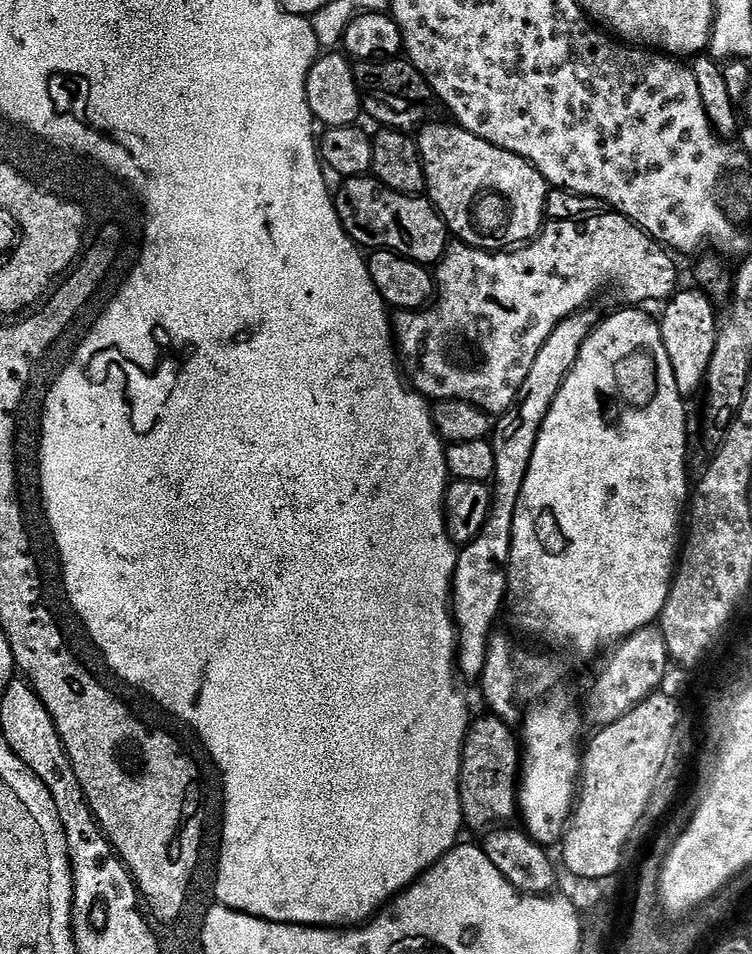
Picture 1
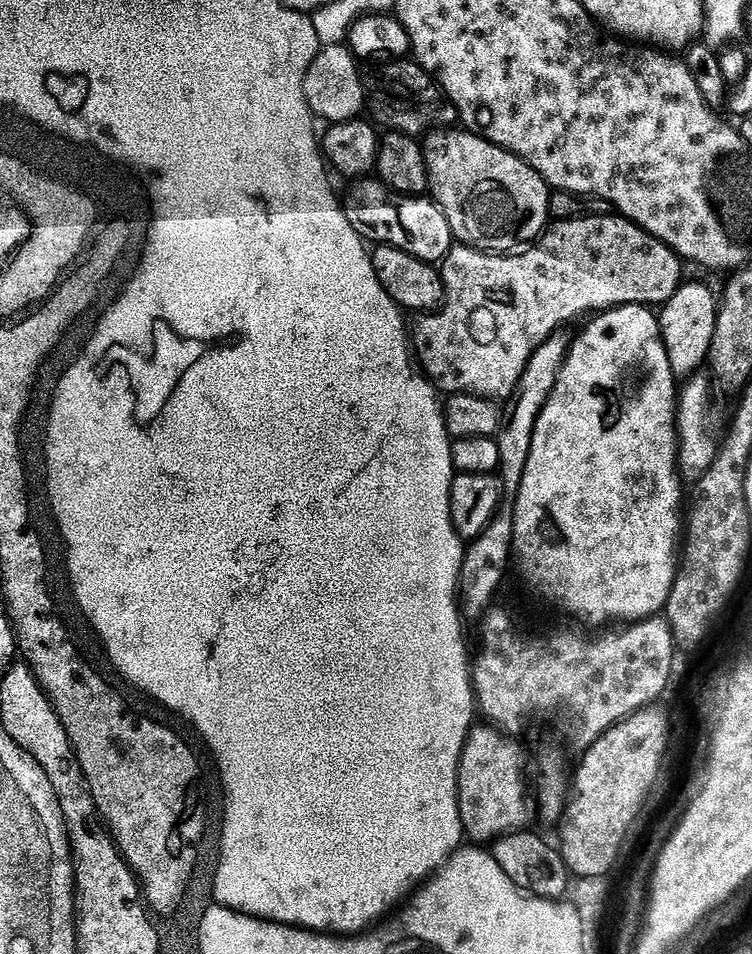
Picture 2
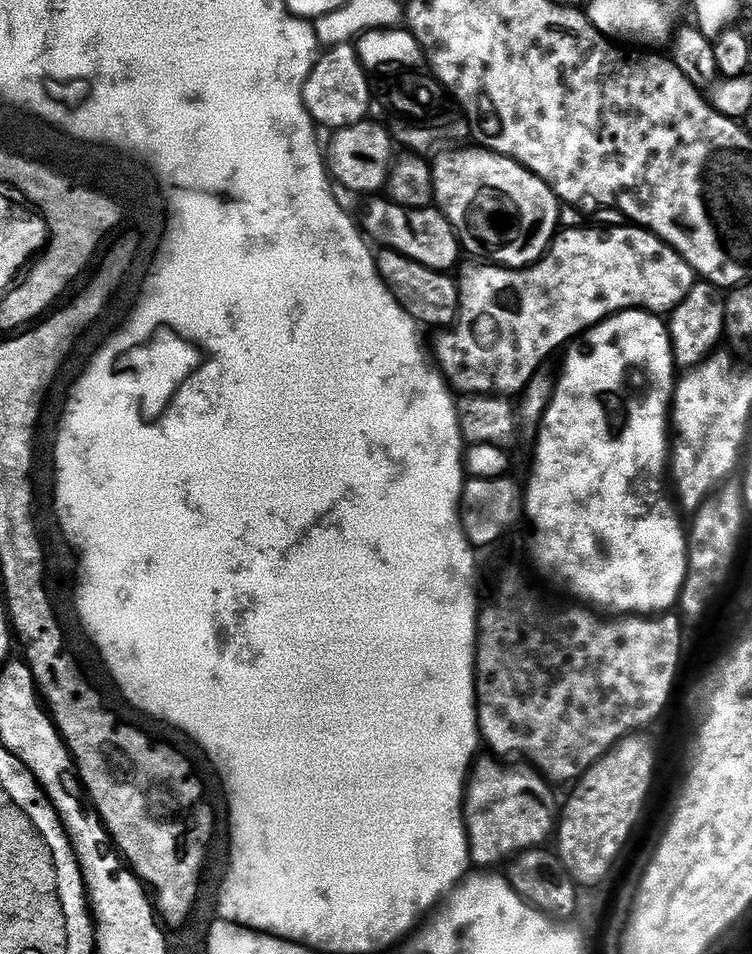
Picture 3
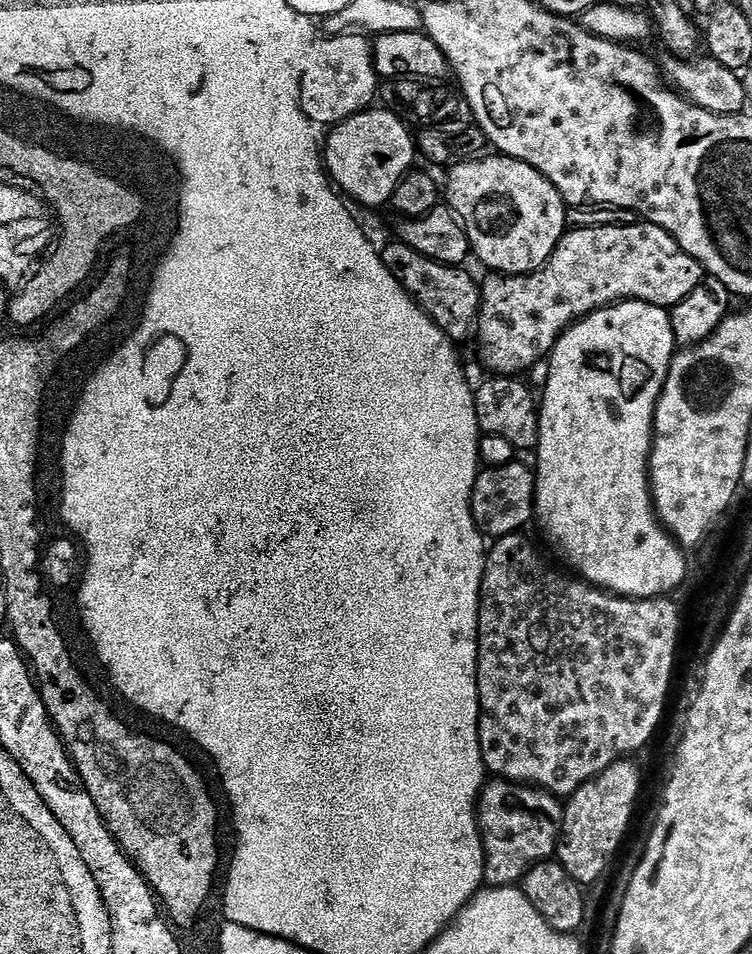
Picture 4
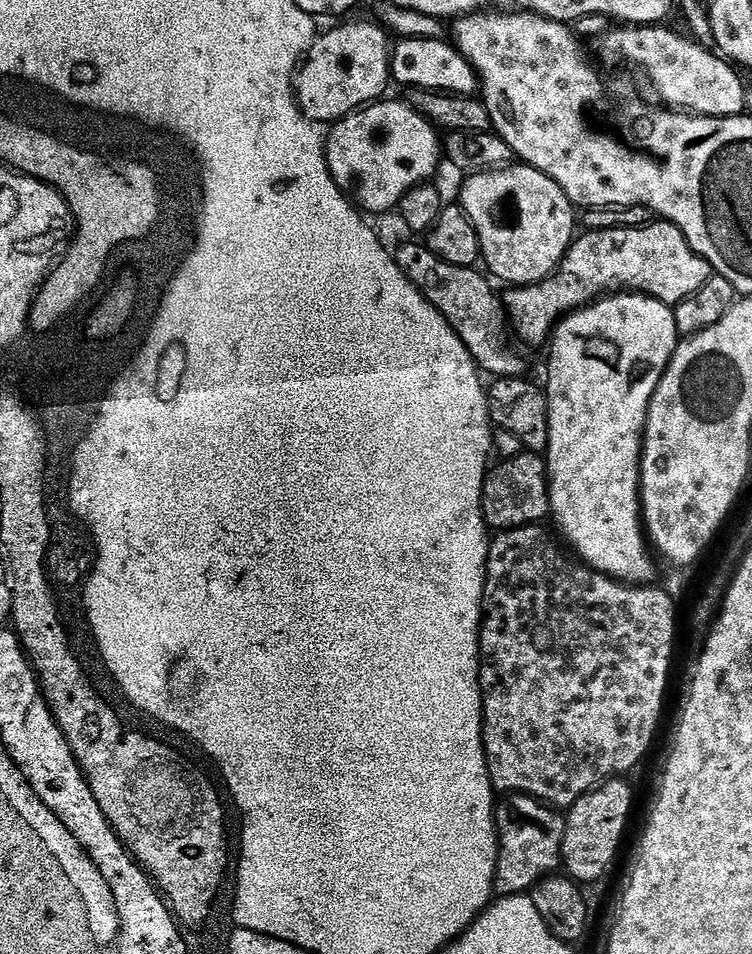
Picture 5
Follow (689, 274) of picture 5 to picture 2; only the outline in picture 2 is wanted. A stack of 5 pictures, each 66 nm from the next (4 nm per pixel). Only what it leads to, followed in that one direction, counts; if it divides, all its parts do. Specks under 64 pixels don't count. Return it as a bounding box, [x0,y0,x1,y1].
[418,214,686,401]

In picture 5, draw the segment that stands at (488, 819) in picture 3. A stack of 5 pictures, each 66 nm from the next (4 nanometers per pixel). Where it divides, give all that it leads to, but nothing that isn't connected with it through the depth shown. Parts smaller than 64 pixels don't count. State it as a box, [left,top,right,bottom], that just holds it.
[494,794,565,896]

